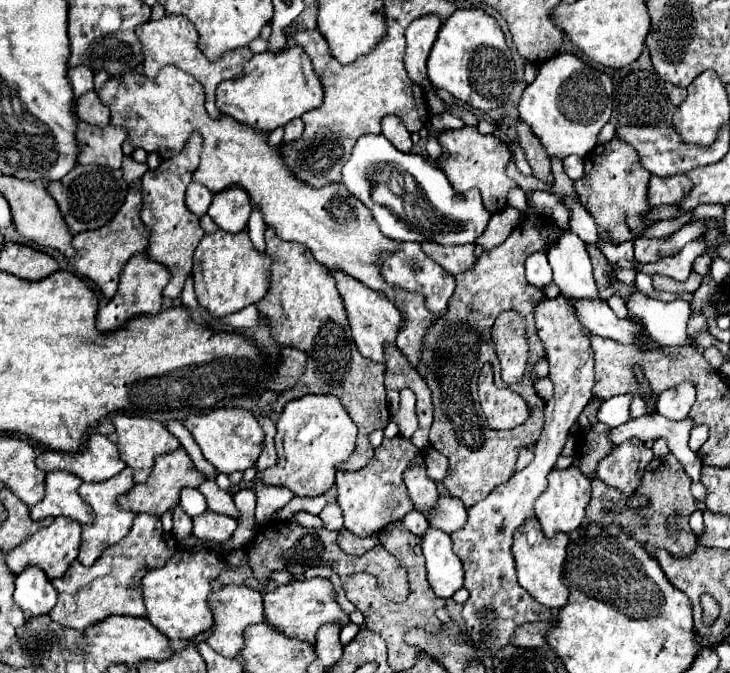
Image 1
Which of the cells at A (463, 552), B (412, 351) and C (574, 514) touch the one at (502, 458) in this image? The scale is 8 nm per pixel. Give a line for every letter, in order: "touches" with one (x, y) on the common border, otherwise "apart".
A: touches (536, 326)
B: touches (422, 342)
C: apart

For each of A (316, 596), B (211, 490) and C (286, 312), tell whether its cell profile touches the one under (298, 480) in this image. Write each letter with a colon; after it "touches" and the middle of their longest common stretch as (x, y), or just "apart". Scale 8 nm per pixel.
A: apart
B: apart
C: touches (344, 409)

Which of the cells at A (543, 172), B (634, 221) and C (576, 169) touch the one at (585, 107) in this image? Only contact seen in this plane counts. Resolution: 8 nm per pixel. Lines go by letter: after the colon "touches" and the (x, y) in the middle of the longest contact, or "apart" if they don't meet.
A: touches (535, 136)
B: touches (590, 150)
C: touches (573, 154)

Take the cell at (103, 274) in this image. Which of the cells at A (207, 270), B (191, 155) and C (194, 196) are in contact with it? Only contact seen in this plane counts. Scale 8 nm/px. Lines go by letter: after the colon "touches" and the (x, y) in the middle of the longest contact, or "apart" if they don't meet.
A: apart
B: touches (142, 220)
C: apart

